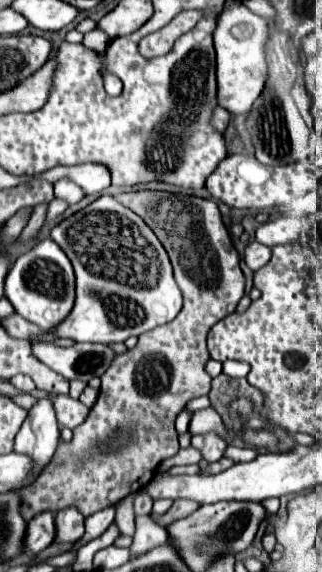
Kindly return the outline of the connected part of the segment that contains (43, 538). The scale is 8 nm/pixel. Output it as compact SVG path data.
M43 512L39 516L33 516L27 524L27 536L25 536L25 550L31 554L39 554L55 540L55 518L53 512Z

